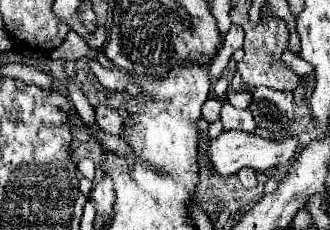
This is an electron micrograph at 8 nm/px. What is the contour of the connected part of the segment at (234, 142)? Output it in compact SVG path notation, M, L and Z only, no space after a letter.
M223 131L217 139L213 139L213 145L209 147L207 157L209 157L209 163L213 165L215 173L225 177L225 175L237 173L243 167L251 167L255 171L269 171L275 165L289 161L293 157L295 149L297 149L297 139L293 139L293 137L283 139L283 141L267 141L253 133L249 135L243 131Z

